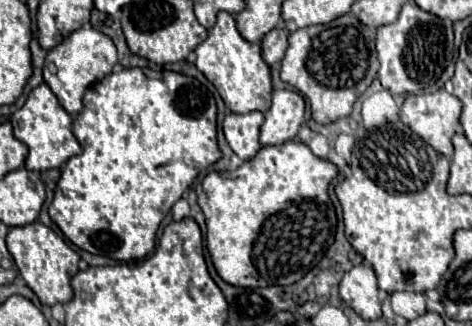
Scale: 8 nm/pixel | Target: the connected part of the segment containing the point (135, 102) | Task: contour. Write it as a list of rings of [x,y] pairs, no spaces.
[[[141,68],[107,74],[83,96],[83,110],[73,120],[73,134],[83,152],[69,158],[49,206],[51,220],[81,250],[121,262],[141,260],[155,249],[155,234],[171,206],[201,170],[221,158],[217,146],[217,106],[213,94],[195,78],[167,72],[147,76]]]

